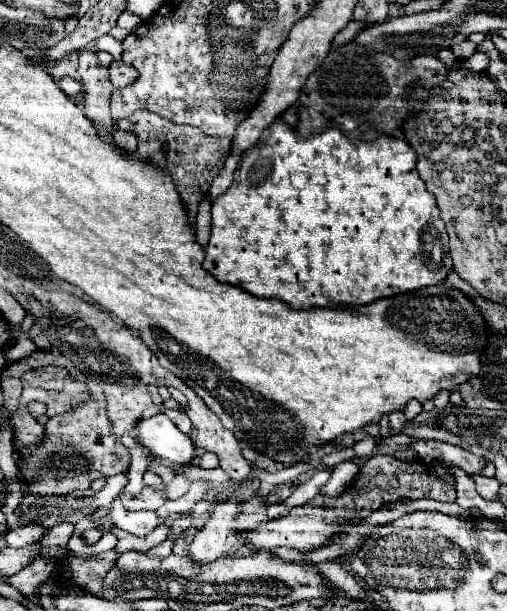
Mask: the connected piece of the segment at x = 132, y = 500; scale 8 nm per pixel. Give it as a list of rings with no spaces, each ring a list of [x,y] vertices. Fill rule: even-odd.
[[[144,486],[138,496],[120,494],[120,500],[126,510],[158,510],[168,500],[168,494],[166,490]]]

